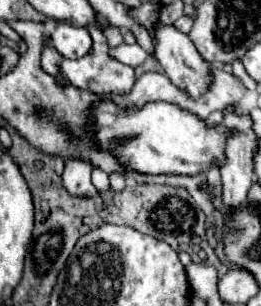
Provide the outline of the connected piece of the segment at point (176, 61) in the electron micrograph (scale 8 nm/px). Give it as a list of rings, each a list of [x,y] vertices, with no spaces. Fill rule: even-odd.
[[[157,21],[155,29],[155,55],[165,73],[173,83],[179,83],[189,95],[203,95],[207,83],[211,83],[209,63],[203,63],[203,57],[191,43],[191,39],[177,31],[173,25]]]

